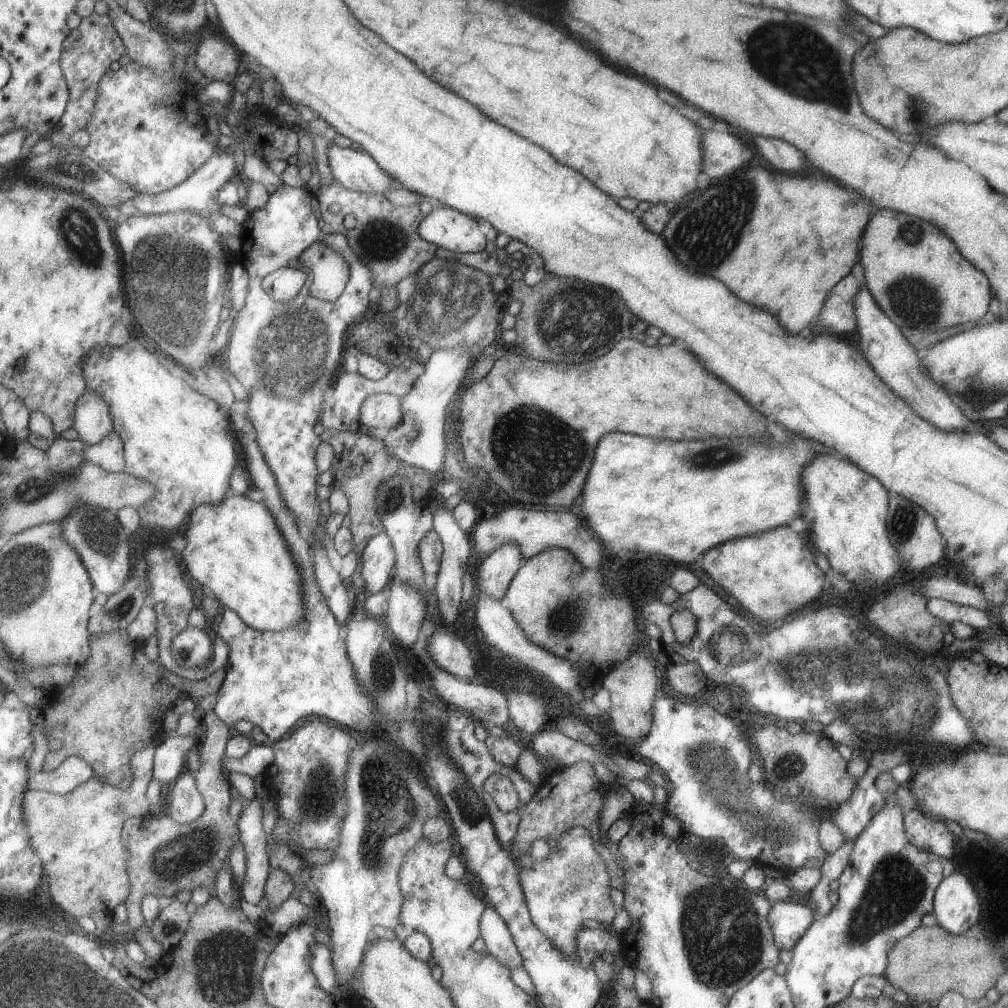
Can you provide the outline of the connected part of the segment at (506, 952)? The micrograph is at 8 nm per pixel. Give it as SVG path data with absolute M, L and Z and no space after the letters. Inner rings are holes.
M494 907L485 912L482 927L482 937L487 944L488 952L512 970L525 966L525 958L511 928Z

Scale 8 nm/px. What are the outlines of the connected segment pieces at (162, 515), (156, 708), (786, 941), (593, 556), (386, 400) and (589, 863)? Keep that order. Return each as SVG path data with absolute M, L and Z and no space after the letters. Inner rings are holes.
M132 338L128 344L121 347L105 346L104 348L94 350L91 356L86 360L85 374L87 376L87 383L89 384L90 390L96 391L101 397L103 396L104 400L107 400L107 403L111 406L115 420L115 430L118 431L124 439L125 451L127 454L127 469L125 472L151 482L158 487L159 493L156 495L156 498L145 507L138 509L144 526L148 525L151 527L156 526L164 528L169 532L169 536L177 534L176 530L180 530L184 524L189 524L190 526L194 512L196 512L202 505L208 503L212 503L213 505L223 505L227 501L227 498L233 494L230 489L230 484L232 484L232 474L234 474L234 471L240 471L237 468L240 468L238 464L240 464L241 460L241 442L228 411L225 411L219 402L206 396L199 390L192 388L186 380L174 376L168 368L164 368L164 364L162 364L162 360L160 360L160 354L150 352L150 348L146 350L146 344L144 344L140 338Z
M128 631L98 633L93 635L92 640L92 658L79 669L78 678L72 684L53 692L55 704L44 710L46 718L44 732L60 739L63 744L61 750L49 751L44 770L55 771L66 759L82 757L92 764L100 778L128 790L135 780L133 770L135 756L141 750L158 747L164 740L166 712L172 710L176 700L218 695L227 680L227 665L202 681L193 681L171 672L160 657L156 661L150 660L144 654L144 646L136 644Z
M786 900L773 902L767 919L779 950L793 950L816 918L808 906Z
M524 504L512 506L506 514L500 518L492 518L486 522L480 522L473 531L474 545L482 554L492 554L501 549L505 544L517 544L523 552L526 560L542 554L550 549L571 550L576 558L588 569L600 568L600 554L604 550L601 540L591 528L580 524L576 514L569 510L534 510Z
M392 393L369 396L363 404L361 421L371 431L393 429L403 421L403 398Z
M576 827L558 839L558 846L559 852L550 852L544 861L535 861L533 869L522 868L521 881L536 924L565 955L575 959L583 922L592 919L602 926L612 924L616 908L610 900L610 874L606 874L606 866L594 850L590 832Z

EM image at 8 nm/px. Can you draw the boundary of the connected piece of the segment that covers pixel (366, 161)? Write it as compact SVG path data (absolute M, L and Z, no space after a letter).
M332 143L329 148L329 166L334 178L350 190L386 194L390 188L401 186L366 150L354 150Z

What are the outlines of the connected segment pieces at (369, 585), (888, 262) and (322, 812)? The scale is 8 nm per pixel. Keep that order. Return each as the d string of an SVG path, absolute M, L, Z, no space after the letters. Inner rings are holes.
M389 532L375 536L363 554L363 578L369 595L388 592L396 578L397 550Z
M886 207L874 209L860 240L858 262L864 268L866 286L872 298L899 329L916 328L922 332L938 332L962 326L966 322L978 322L988 312L993 297L986 275L962 256L950 237L914 215L898 213Z
M310 718L294 731L290 738L283 738L274 744L277 759L263 773L262 782L268 792L268 799L277 805L279 811L274 828L275 838L280 844L286 844L294 854L302 850L336 850L341 847L344 823L349 813L347 780L351 758L355 752L352 748L354 746L352 740L354 740L352 732L342 728L342 725L332 726L322 719ZM294 824L298 825L296 836L290 834L290 828Z

